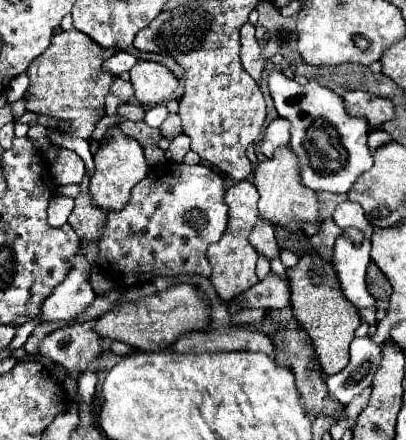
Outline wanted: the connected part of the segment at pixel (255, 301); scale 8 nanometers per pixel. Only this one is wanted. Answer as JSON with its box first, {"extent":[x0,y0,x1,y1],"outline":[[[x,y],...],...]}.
{"extent":[232,273,291,309],"outline":[[[269,273],[263,281],[259,281],[232,301],[243,303],[243,307],[247,309],[283,309],[291,303],[291,287],[287,279]]]}

